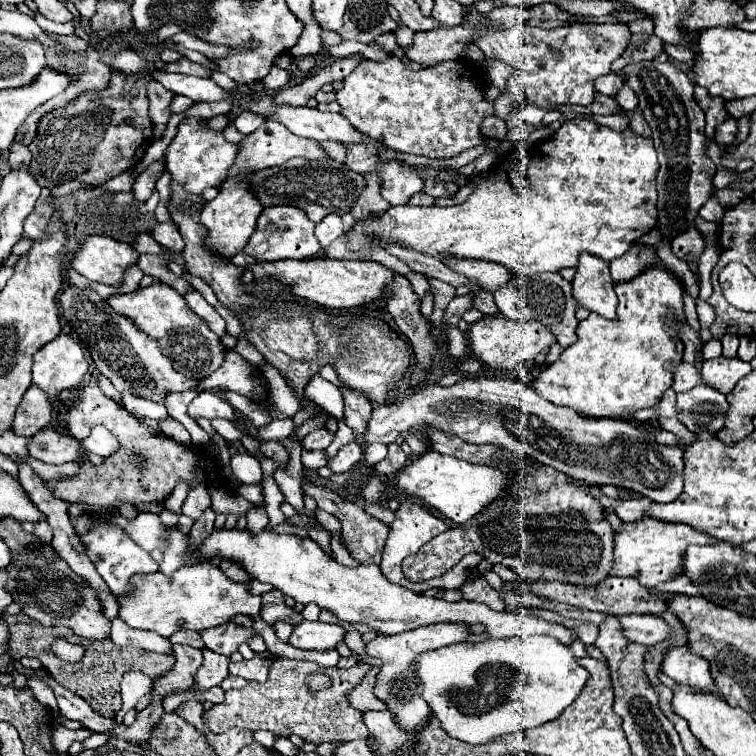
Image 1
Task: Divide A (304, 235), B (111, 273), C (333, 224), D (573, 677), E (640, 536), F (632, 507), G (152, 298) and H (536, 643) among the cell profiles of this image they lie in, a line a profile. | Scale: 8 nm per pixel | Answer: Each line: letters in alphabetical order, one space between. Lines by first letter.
A
B
C
D H
E
F
G

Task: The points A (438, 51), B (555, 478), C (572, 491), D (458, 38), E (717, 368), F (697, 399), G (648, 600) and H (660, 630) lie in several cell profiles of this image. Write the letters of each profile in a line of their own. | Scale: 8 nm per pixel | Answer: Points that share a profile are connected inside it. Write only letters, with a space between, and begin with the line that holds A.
A D
B C
E
F
G
H

